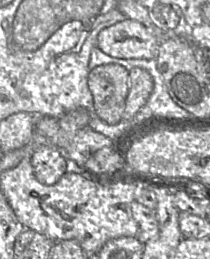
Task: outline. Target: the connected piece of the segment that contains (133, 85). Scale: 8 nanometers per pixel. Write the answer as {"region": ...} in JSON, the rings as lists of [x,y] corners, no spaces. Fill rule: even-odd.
{"region":[[[134,67],[129,70],[129,92],[121,120],[131,120],[147,103],[153,90],[150,74],[144,69]]]}

